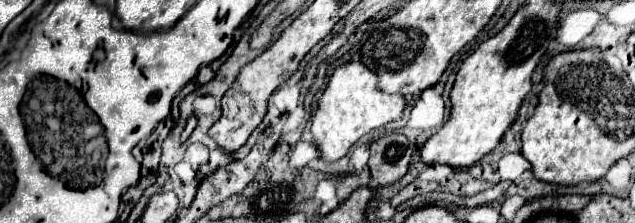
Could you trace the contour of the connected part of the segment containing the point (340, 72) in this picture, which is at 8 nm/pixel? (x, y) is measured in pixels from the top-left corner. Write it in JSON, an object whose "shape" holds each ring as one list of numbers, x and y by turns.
{"shape":[[349,62,339,66,319,100,319,108,313,114,311,124,311,134,317,148,321,150,321,158,325,162,343,158,361,136,391,120,399,120,405,106,407,102,401,98,401,94,385,94,377,88,377,74,373,74,373,70,369,70,363,62]]}

